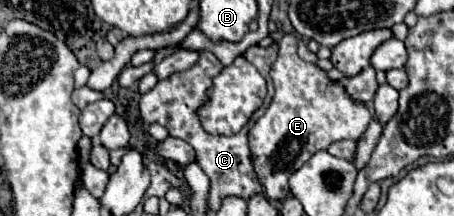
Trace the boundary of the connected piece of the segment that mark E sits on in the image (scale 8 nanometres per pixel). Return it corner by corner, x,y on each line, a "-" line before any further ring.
294,34
282,36
278,46
278,58
270,70
276,94
264,116
248,132
256,176
272,200
284,200
290,194
290,174
306,164
316,150
326,150
332,142
344,138
358,140
372,122
372,114
364,102
350,98
340,82
330,80
322,68
304,62
296,54

